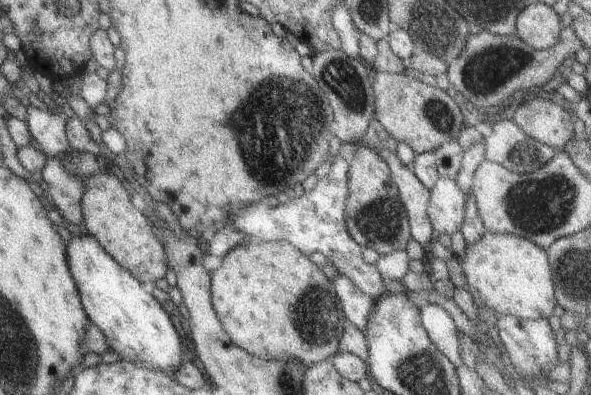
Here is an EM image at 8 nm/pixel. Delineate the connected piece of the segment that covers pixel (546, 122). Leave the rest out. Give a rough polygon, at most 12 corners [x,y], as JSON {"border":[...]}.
{"border":[[532,98],[513,121],[532,139],[564,151],[574,135],[572,113]]}

